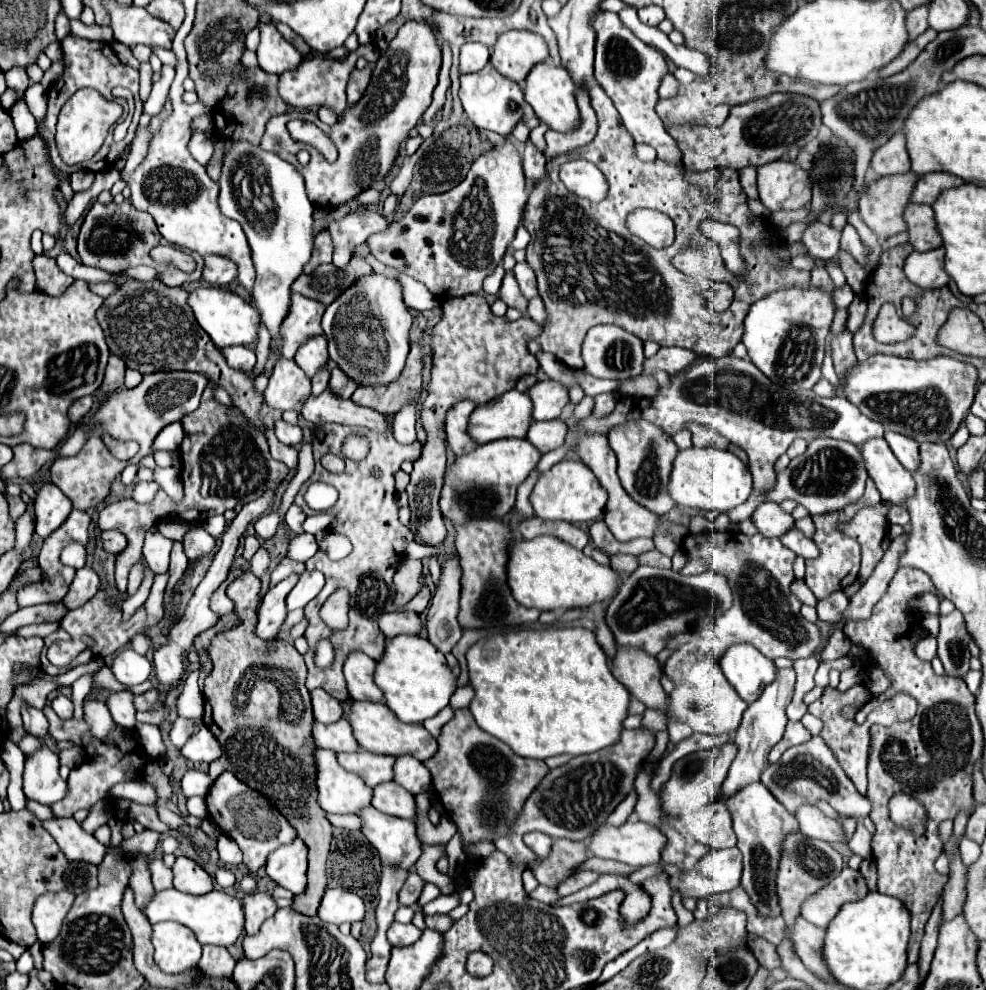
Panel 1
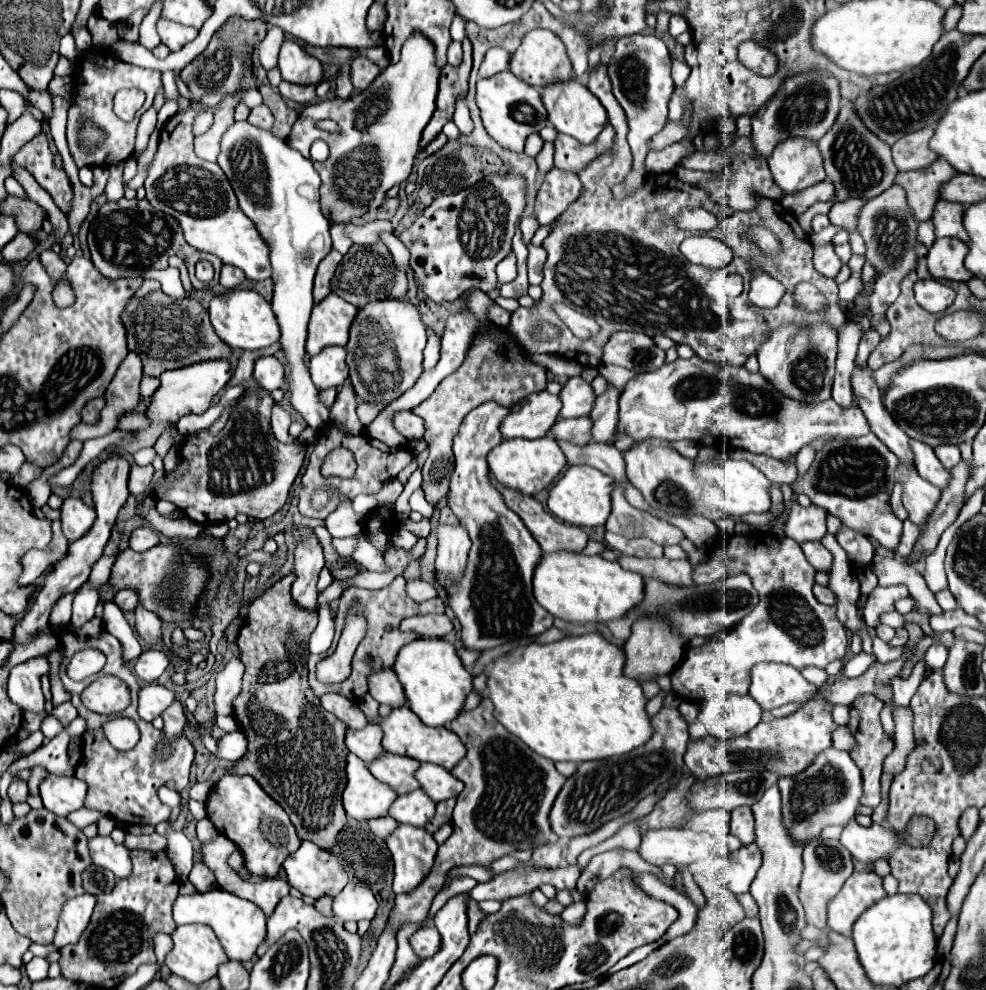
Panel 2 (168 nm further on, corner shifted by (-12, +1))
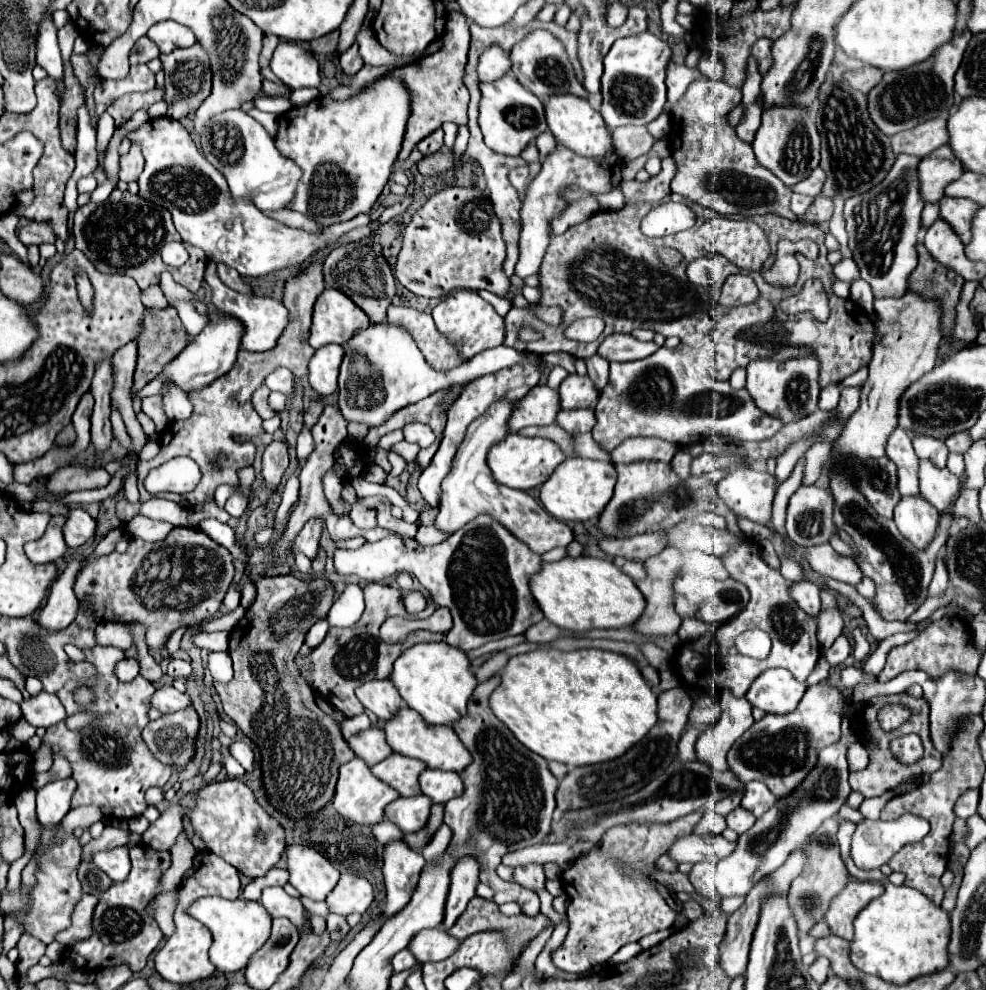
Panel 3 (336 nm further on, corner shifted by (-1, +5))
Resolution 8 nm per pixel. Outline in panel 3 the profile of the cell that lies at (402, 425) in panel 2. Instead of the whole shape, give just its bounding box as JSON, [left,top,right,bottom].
[405,423,437,447]

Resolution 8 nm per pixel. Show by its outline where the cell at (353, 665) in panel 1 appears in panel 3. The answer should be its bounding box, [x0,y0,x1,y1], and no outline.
[355,679,403,721]

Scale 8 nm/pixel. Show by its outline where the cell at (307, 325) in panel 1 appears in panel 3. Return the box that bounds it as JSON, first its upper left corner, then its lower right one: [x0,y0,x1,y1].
[309,289,369,349]

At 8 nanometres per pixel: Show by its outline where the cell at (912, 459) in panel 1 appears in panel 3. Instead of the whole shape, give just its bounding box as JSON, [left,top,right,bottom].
[919,459,959,511]

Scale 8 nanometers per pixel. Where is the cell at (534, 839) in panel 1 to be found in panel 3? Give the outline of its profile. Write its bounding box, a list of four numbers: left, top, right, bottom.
[515,865,545,891]

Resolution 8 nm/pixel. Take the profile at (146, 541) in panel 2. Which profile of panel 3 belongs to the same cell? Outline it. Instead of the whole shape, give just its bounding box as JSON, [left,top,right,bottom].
[127,515,173,541]

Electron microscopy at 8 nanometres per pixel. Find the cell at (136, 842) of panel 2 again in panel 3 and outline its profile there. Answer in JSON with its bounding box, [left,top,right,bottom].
[81,827,129,861]

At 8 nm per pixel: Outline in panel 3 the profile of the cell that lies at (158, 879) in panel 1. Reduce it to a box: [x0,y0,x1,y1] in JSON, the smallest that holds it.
[67,843,169,971]

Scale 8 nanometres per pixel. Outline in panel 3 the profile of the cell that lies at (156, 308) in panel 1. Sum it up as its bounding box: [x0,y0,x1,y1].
[131,307,189,397]

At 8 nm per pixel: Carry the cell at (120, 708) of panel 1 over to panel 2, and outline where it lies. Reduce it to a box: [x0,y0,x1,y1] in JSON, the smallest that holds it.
[138,683,174,721]

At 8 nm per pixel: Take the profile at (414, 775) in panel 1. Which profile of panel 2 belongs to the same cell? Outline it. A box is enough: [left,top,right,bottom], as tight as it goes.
[414,763,464,803]

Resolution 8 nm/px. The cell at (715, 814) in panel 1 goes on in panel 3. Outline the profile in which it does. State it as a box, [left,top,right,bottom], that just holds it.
[727,807,757,835]

